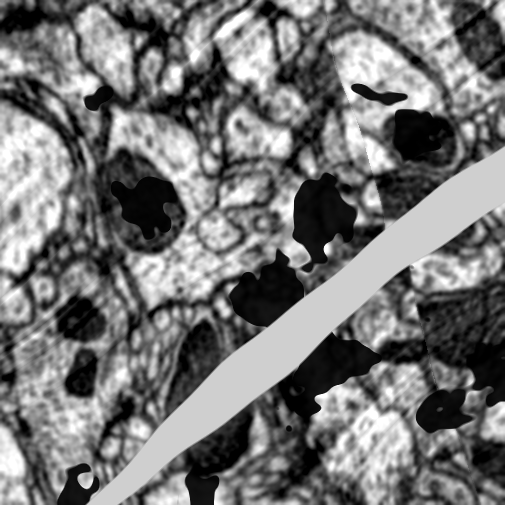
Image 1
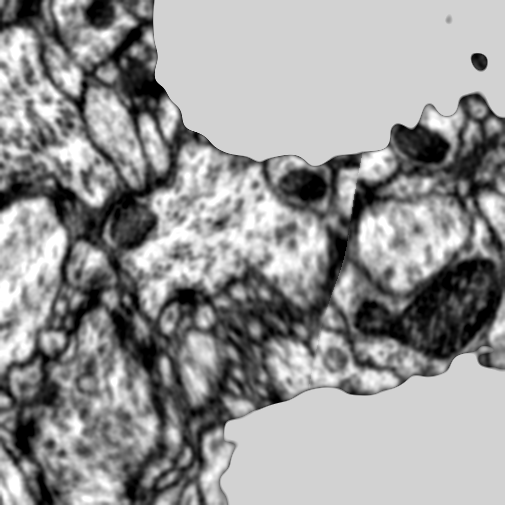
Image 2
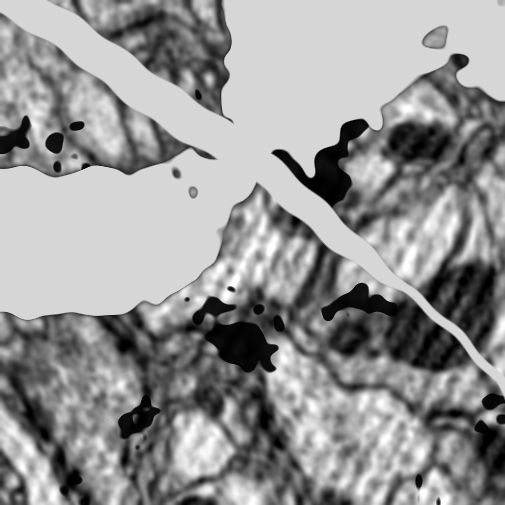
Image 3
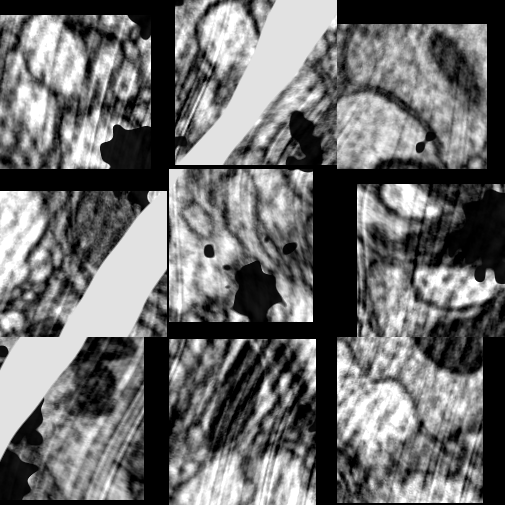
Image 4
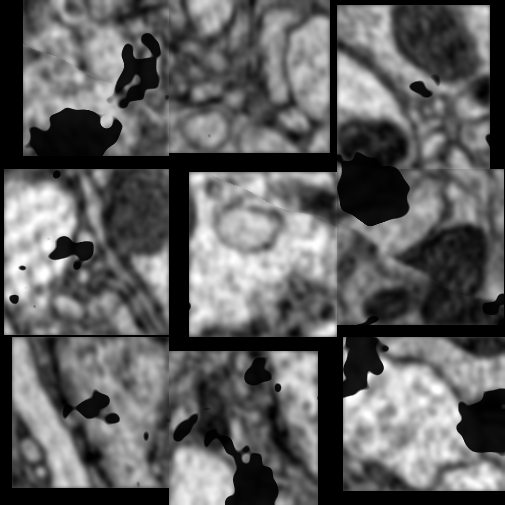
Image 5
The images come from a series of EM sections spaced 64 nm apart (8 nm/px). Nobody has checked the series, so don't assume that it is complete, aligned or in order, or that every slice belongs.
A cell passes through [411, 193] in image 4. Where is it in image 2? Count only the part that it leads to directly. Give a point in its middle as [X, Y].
[370, 160]

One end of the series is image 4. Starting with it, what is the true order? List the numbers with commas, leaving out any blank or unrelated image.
4, 1, 5, 3, 2

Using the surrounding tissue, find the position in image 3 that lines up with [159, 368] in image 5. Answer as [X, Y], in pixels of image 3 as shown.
[129, 378]

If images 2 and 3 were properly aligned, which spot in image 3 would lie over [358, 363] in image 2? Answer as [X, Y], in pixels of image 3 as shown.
[343, 387]

